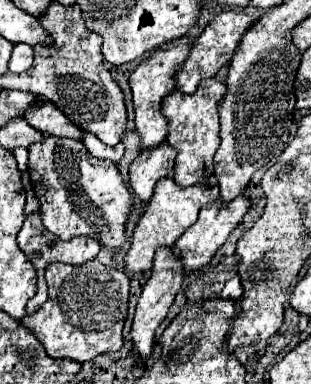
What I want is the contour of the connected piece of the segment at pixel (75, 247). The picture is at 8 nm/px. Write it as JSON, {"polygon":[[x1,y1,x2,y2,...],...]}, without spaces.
{"polygon":[[34,213,34,217,26,217,26,221,24,221,24,225,22,225,20,233,18,233,18,245,28,255,28,259,32,261,32,265,36,267,36,273,38,273,38,293,36,293,36,297,32,297,32,301,28,301,26,315,36,313,36,309,42,307,42,303,48,299,46,281,44,281,44,269,50,263,60,261,60,263,70,263,70,265,82,265,86,261,92,261,100,251,100,245,96,245,96,241,92,241,90,237,76,237,72,241,60,241,60,237,56,237,54,233,48,233,48,229,44,229,44,225,40,221,40,213]]}

